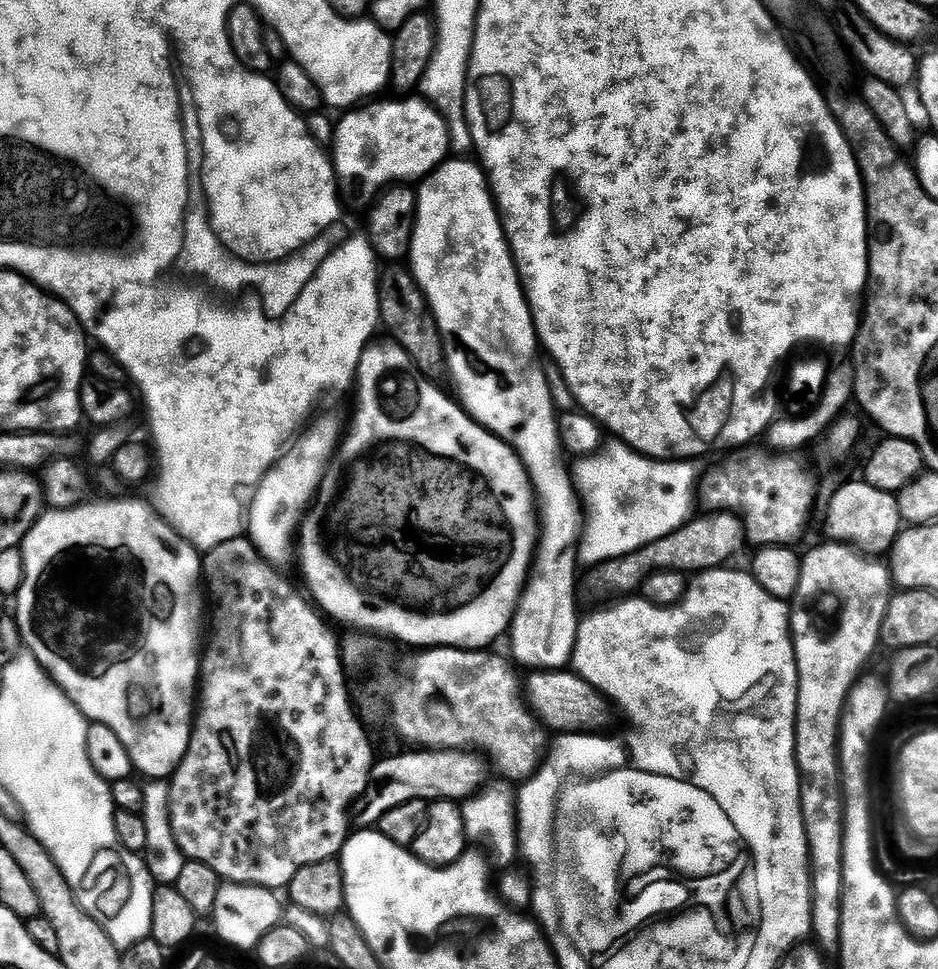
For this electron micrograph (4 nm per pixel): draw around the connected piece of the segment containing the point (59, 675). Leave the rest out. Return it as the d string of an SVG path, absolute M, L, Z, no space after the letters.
M104 500L101 504L85 502L76 508L48 510L41 515L26 534L22 551L24 554L24 581L14 597L14 615L20 628L23 647L40 663L54 683L67 694L85 720L110 726L114 734L126 746L130 762L144 778L167 781L182 762L190 746L194 723L194 705L198 700L198 681L202 659L202 636L200 640L200 600L202 604L202 556L197 549L186 543L170 527L163 516L148 508L140 500Z

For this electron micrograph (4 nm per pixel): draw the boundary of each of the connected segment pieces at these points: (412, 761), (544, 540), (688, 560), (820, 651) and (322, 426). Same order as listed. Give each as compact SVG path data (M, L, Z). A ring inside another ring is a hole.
M429 748L427 750L408 750L401 756L388 756L385 760L377 759L372 766L372 773L368 779L368 789L354 805L354 820L360 826L379 825L382 814L386 810L392 810L394 806L400 806L402 802L414 800L454 800L463 802L470 796L475 796L481 788L489 783L489 761L479 751L465 750L463 748Z
M449 158L432 173L425 176L419 185L416 194L418 210L416 211L416 225L414 226L414 238L412 239L412 251L410 253L410 271L420 284L420 289L424 291L424 296L428 300L428 305L432 308L432 313L436 315L436 325L440 327L440 335L444 338L446 368L447 371L452 371L452 380L456 383L457 390L460 391L460 396L458 395L459 403L477 424L481 424L483 428L487 428L488 431L516 449L516 455L527 468L528 476L531 477L532 485L538 495L538 510L542 515L542 533L538 538L538 549L530 569L528 583L524 586L523 595L521 595L520 602L516 606L516 615L513 616L510 625L513 656L511 656L511 659L517 665L525 664L528 670L564 670L571 665L572 651L576 645L576 632L580 628L581 621L581 617L576 616L576 592L578 596L576 545L582 531L582 505L577 497L569 469L567 467L564 469L564 462L560 458L562 441L558 427L558 411L556 412L555 406L552 405L552 388L548 385L548 376L544 373L543 366L540 365L539 354L536 353L538 337L536 335L536 324L532 320L532 308L528 304L528 297L524 294L524 285L520 282L520 272L516 268L516 260L512 257L512 247L508 245L508 238L504 234L504 222L500 218L496 201L492 198L488 186L488 177L479 163L473 162L471 164L470 160L468 158Z
M708 512L700 515L674 530L674 534L658 538L658 542L650 542L650 546L642 546L642 550L634 550L634 554L626 554L622 558L596 565L587 573L585 580L583 577L583 595L585 592L596 600L604 600L600 602L608 602L613 598L628 598L639 593L655 572L699 574L709 572L712 568L725 567L731 561L728 559L738 555L740 547L745 547L744 524L739 515L730 512Z
M827 543L822 548L822 560L801 559L802 578L798 582L796 595L790 601L790 615L792 645L798 666L796 765L800 771L800 805L806 826L808 859L812 865L811 933L817 936L815 939L825 949L835 949L840 942L844 893L844 790L840 774L840 722L844 719L844 709L852 685L860 679L865 671L864 663L875 654L880 644L882 618L886 618L886 606L894 594L894 585L887 563L869 558L849 545Z
M332 416L313 419L285 447L280 458L251 493L252 505L246 508L246 532L264 559L273 566L284 566L294 556L294 541L306 513L311 509L341 443L342 428Z

